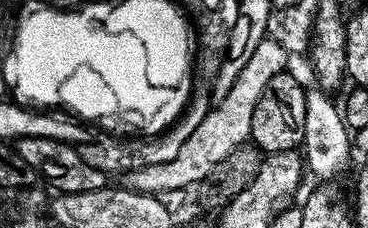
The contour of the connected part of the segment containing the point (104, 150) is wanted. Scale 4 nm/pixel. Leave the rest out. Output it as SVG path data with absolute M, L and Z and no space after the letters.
M196 74L193 83L194 86L191 88L191 97L187 100L187 106L183 108L183 112L171 126L159 132L158 135L146 137L120 137L115 133L99 133L103 135L97 136L96 139L87 139L84 143L80 142L78 144L81 161L93 165L93 169L101 169L108 177L115 177L122 171L130 173L137 169L145 169L149 165L161 165L165 161L173 161L173 157L177 157L177 153L181 150L181 145L185 145L185 141L189 141L193 129L197 129L197 125L201 125L201 121L205 121L208 111L213 106L213 99L203 95L202 89L199 88L206 85L206 77Z

